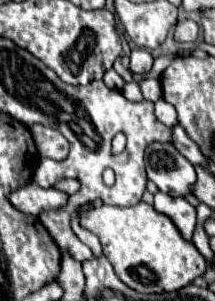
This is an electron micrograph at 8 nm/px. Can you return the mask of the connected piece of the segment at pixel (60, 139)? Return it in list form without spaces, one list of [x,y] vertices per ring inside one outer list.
[[[34,124],[30,126],[30,132],[34,136],[38,154],[42,158],[52,158],[52,160],[66,160],[66,154],[70,150],[68,140],[54,128],[46,128],[42,124]]]

